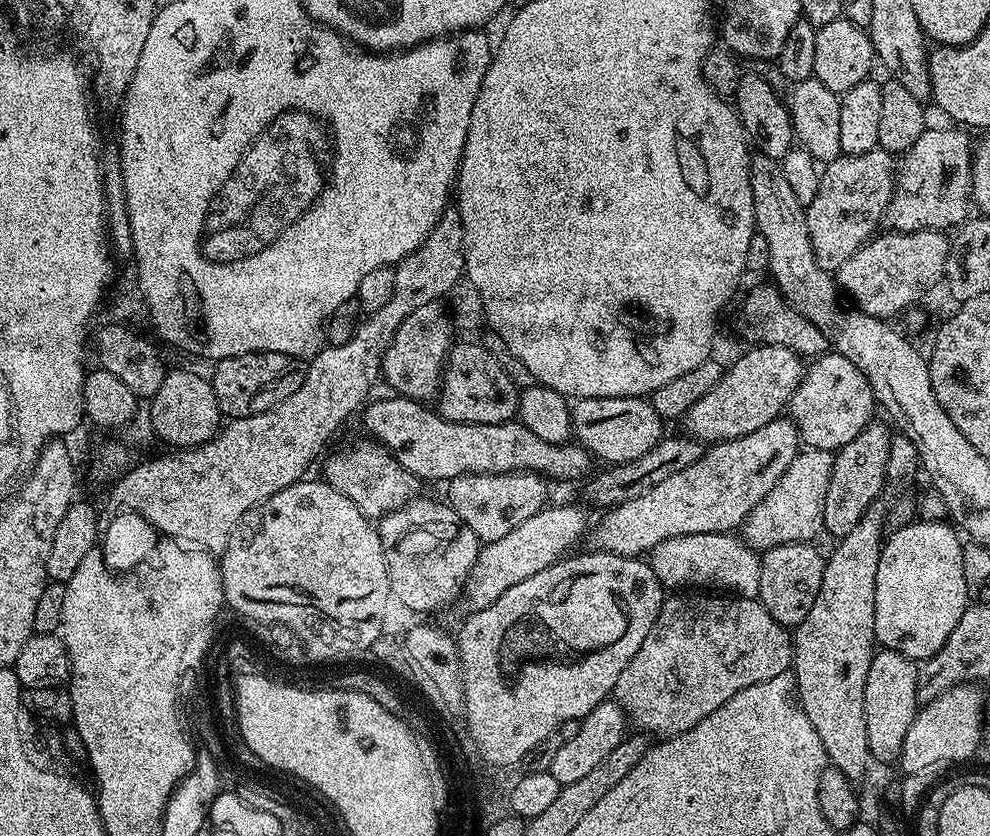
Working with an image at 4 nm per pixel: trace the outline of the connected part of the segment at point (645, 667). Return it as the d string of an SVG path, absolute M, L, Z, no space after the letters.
M672 594L665 599L654 626L650 626L650 634L646 634L642 646L638 646L638 654L634 654L634 658L630 658L630 662L626 662L626 670L622 670L622 674L618 674L618 682L612 688L612 696L623 710L627 723L631 727L633 724L636 727L633 729L652 738L681 736L686 730L698 726L698 722L702 722L702 718L706 718L706 714L714 714L714 710L718 710L718 706L722 706L722 702L730 702L730 698L734 698L734 694L738 694L738 690L746 690L746 686L758 686L758 682L778 678L778 674L792 668L793 637L790 635L789 629L783 628L778 622L774 622L774 618L770 618L770 614L761 606L759 599L741 599L732 594L684 595L688 594Z

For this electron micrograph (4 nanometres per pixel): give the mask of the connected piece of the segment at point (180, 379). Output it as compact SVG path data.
M184 368L165 371L158 394L150 398L152 431L157 441L165 440L173 449L197 448L212 439L222 427L222 413L218 398L207 375L187 372Z

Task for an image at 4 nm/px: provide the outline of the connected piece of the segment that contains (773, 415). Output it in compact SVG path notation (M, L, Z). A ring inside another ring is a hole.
M773 344L752 346L747 350L749 352L742 353L732 365L723 369L720 381L682 417L683 431L693 440L708 446L720 444L723 440L754 434L754 430L770 421L781 419L802 382L805 361L789 348Z

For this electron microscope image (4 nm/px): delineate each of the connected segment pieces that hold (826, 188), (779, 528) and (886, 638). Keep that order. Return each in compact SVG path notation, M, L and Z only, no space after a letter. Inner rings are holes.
M877 146L866 154L840 155L823 165L820 185L814 202L806 206L810 242L818 263L828 272L837 268L863 244L877 235L884 219L884 211L892 197L894 187L894 156L885 148Z
M805 447L797 452L792 465L778 478L774 490L754 506L742 525L742 540L755 550L783 544L806 544L815 541L824 527L822 506L826 502L826 486L832 477L833 453Z
M920 518L916 522L898 529L893 536L891 533L881 547L874 590L874 630L876 643L881 649L923 662L946 646L946 638L954 634L954 626L958 626L962 614L967 610L970 597L966 574L962 574L964 544L961 533L944 520L926 521Z

